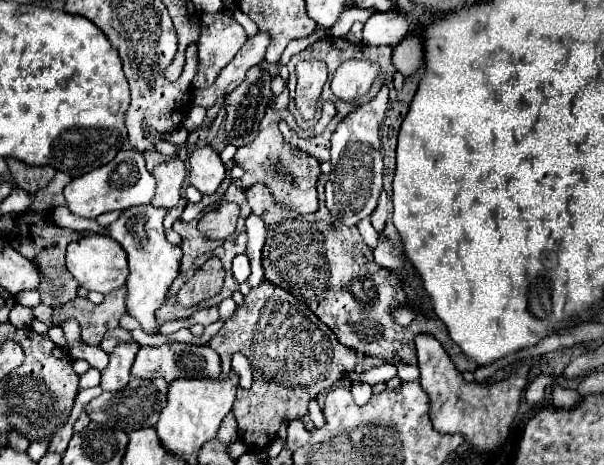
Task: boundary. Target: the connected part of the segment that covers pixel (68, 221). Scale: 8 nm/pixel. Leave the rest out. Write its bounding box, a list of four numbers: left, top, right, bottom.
[52,206,107,235]

